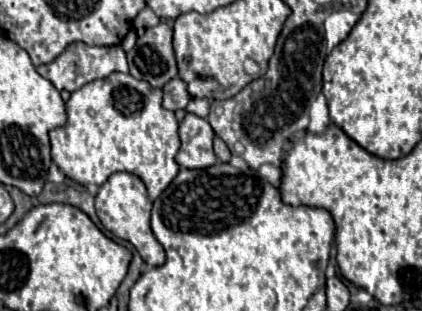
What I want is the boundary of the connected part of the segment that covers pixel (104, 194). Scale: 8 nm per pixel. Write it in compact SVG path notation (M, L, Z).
M128 172L112 174L100 186L100 190L96 194L96 214L102 222L102 226L106 230L110 230L114 236L128 240L138 250L138 254L144 258L144 262L150 268L154 268L154 266L162 266L166 262L166 254L164 254L164 248L160 246L160 242L152 234L150 210L152 210L152 202L148 198L144 182L138 176L128 174Z

